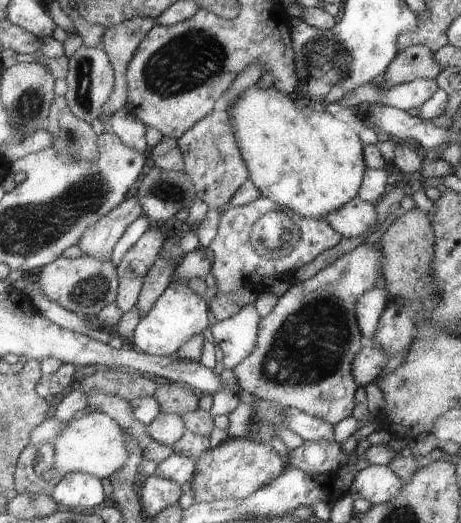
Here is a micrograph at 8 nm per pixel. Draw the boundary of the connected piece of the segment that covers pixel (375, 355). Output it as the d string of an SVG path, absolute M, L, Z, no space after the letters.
M376 347L362 348L353 363L354 381L358 382L358 387L365 388L369 383L376 382L384 373L388 361L390 357L386 351Z

